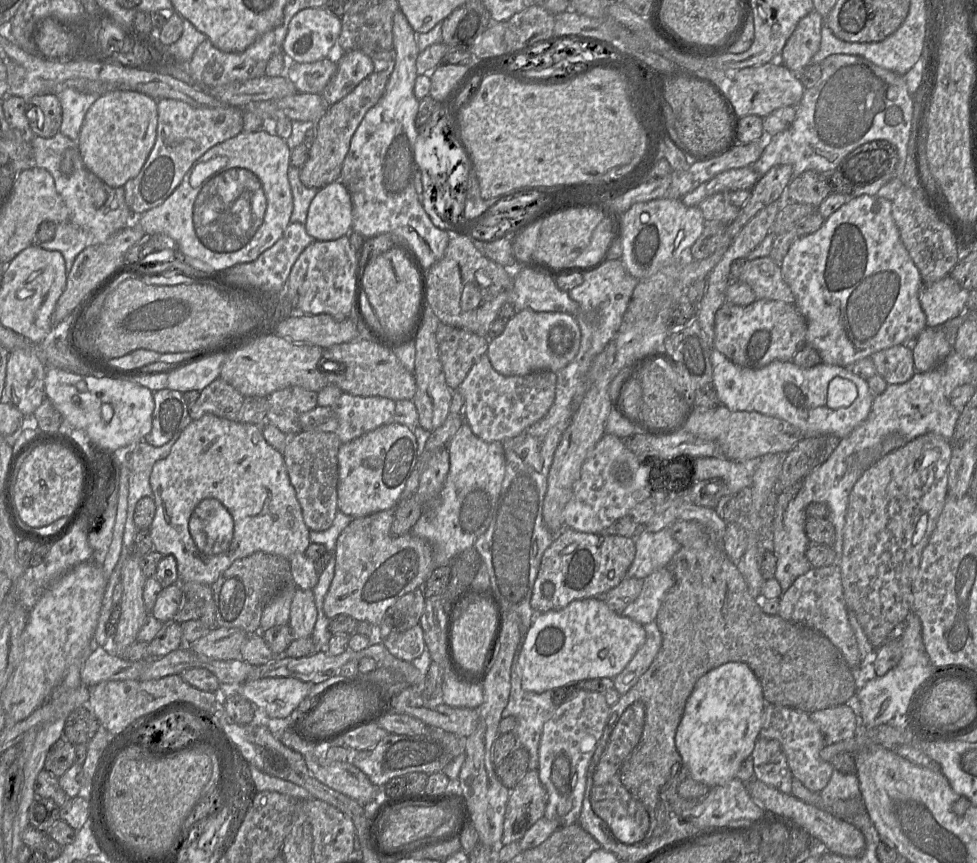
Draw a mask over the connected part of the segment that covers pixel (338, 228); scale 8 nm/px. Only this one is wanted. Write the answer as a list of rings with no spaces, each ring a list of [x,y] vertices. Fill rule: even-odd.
[[[340,182],[321,188],[311,201],[305,221],[307,234],[316,241],[333,241],[351,232],[352,201]]]

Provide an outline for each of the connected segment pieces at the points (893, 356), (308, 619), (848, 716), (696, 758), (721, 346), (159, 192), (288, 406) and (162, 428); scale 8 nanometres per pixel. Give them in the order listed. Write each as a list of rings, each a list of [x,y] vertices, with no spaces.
[[[896,345],[870,356],[877,374],[888,384],[904,383],[912,378],[916,369],[914,366],[912,346]]]
[[[296,589],[290,608],[289,626],[294,639],[311,637],[317,618],[313,591]]]
[[[847,704],[816,710],[809,716],[822,732],[826,746],[852,738],[859,725],[859,718]]]
[[[730,661],[704,674],[686,702],[675,735],[688,774],[709,788],[735,779],[744,760],[751,757],[766,706],[761,683],[746,663]]]
[[[757,299],[747,306],[725,302],[715,314],[714,349],[746,368],[759,369],[773,361],[791,361],[806,345],[807,324],[795,304]]]
[[[177,100],[157,101],[155,144],[139,174],[123,186],[125,201],[132,215],[140,216],[162,204],[180,185],[197,159],[213,146],[242,131],[242,110],[239,107],[205,108],[192,107]]]
[[[287,387],[267,397],[266,421],[286,435],[301,431],[300,416],[317,406],[317,392]]]
[[[168,388],[153,393],[152,428],[144,441],[154,447],[165,445],[188,417],[183,393]]]

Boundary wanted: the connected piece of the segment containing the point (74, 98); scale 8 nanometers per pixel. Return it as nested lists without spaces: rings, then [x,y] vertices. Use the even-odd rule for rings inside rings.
[[[64,89],[57,94],[62,110],[62,122],[59,133],[77,142],[88,109],[101,95]]]

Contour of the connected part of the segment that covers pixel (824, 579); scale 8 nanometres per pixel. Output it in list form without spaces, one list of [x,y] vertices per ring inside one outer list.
[[[831,564],[825,567],[811,568],[799,576],[779,598],[778,615],[787,621],[823,634],[839,650],[850,669],[857,669],[859,666],[860,655],[848,619],[839,565]]]

